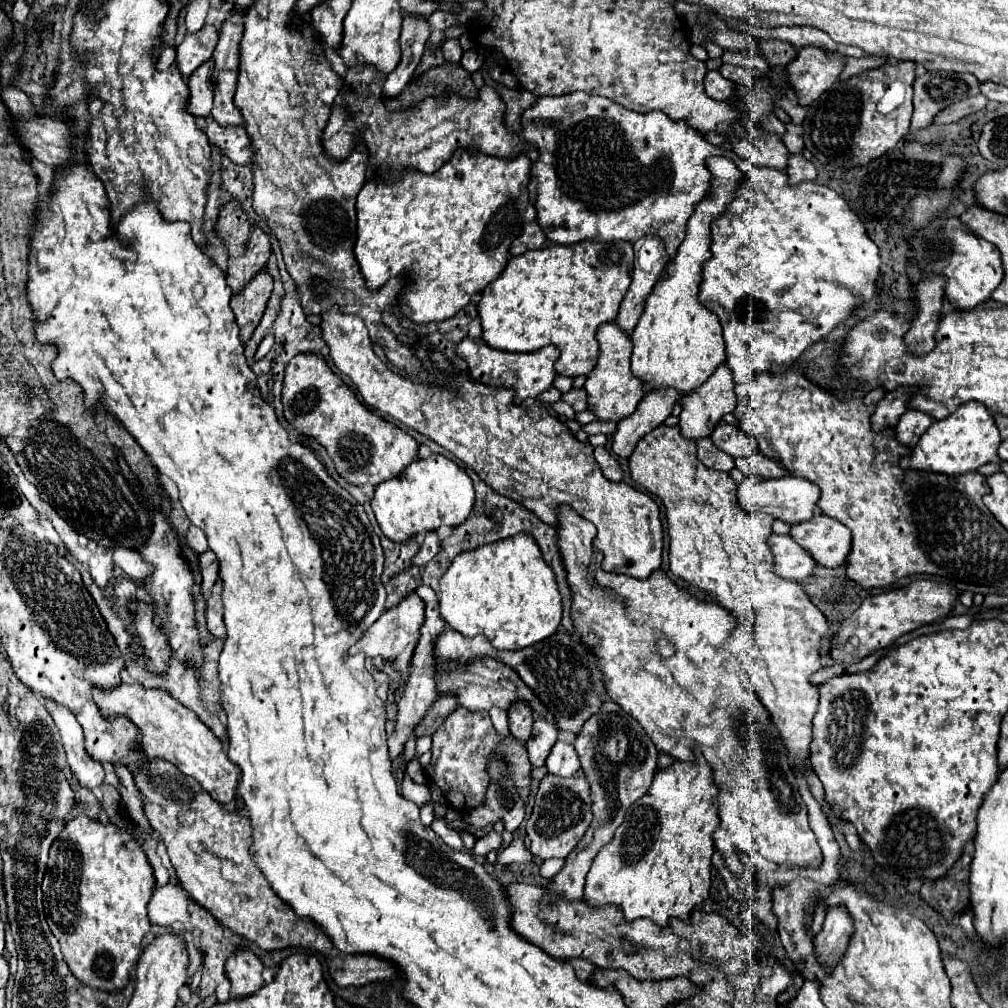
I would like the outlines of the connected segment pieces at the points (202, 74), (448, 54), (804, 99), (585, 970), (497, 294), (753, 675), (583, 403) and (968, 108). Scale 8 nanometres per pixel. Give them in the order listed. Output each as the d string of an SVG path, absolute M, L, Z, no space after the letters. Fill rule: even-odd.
M207 60L187 80L187 86L189 86L187 110L193 116L211 114L211 106L213 106L213 74L215 74L213 60Z
M445 40L443 42L443 58L445 62L459 62L463 50L459 48L459 40Z
M805 46L797 58L787 64L787 82L797 94L799 106L815 102L831 84L839 80L845 68L841 54L825 54L817 46Z
M567 960L573 968L575 968L575 976L583 982L587 982L591 978L591 974L595 972L595 966L589 960Z
M577 242L571 246L545 244L539 250L527 250L507 262L497 280L487 284L477 304L483 342L495 350L505 352L535 352L543 346L557 346L561 356L557 360L557 374L575 378L587 376L595 364L599 346L595 332L601 324L613 322L619 312L619 304L629 288L633 270L633 246L629 242Z
M661 424L647 436L643 436L629 458L629 470L631 478L647 492L657 496L665 506L667 532L671 540L669 570L681 580L711 592L715 600L737 618L737 628L731 636L731 652L739 658L741 668L749 674L755 692L767 706L771 720L787 746L789 762L807 776L803 760L809 758L809 742L813 732L811 718L819 704L819 688L811 686L809 678L821 668L819 642L829 626L821 610L811 604L807 594L803 594L803 586L799 586L797 582L787 582L773 574L773 558L771 550L767 550L767 538L771 536L773 518L767 514L749 514L745 510L739 510L739 502L735 500L737 484L729 478L727 472L705 468L697 460L695 442L685 440L679 434L679 426Z
M579 388L579 390L569 390L567 394L563 394L561 398L575 410L575 412L581 412L581 410L585 410L587 408L587 396L585 396L587 392L583 390L583 388Z
M977 94L973 98L967 98L967 100L961 100L957 104L951 104L947 106L945 110L941 110L937 116L935 116L935 124L951 124L955 120L961 120L969 114L975 114L979 110L983 110L987 106L987 98L983 94Z

